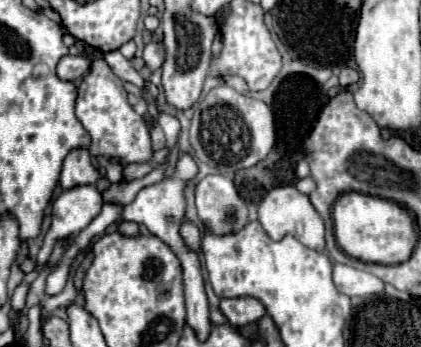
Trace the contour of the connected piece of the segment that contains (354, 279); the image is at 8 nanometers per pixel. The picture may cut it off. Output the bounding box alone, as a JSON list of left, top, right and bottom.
[333,264,385,296]

